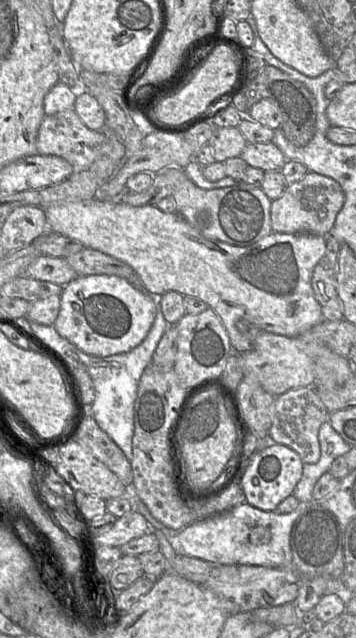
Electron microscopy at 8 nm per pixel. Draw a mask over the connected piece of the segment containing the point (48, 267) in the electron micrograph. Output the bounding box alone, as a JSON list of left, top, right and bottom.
[24,255,77,286]

